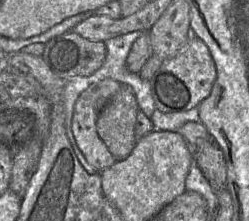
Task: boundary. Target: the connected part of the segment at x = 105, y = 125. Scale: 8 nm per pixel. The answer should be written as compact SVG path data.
M121 84L98 116L97 133L116 161L126 159L135 147L138 110L133 89L127 84Z

